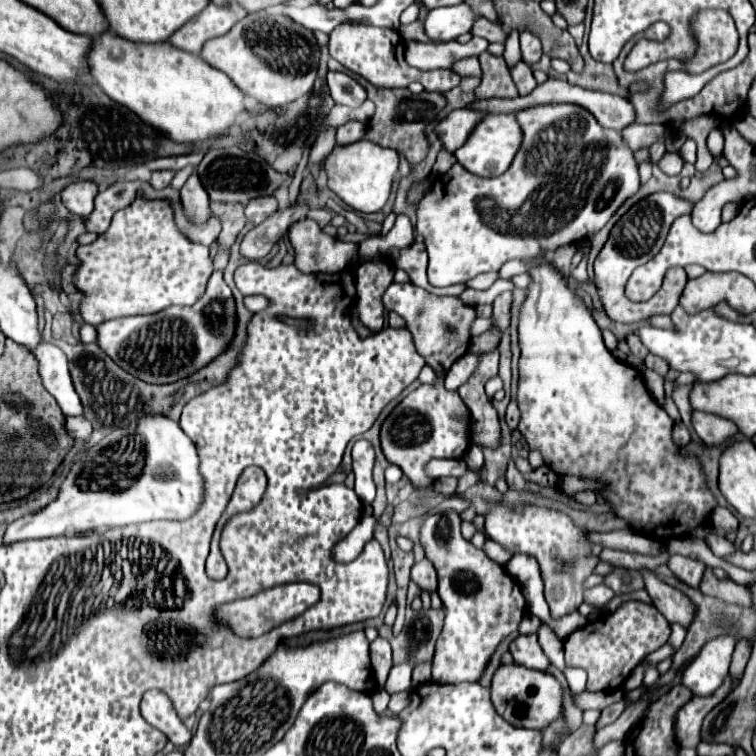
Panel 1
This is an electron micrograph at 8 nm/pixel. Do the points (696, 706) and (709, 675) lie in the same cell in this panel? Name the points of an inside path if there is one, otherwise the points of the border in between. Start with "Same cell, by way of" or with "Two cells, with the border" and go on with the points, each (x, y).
Two cells, with the border (692, 696), (713, 695), (713, 693), (717, 692), (717, 689), (721, 688), (721, 685), (724, 685), (724, 682), (728, 680), (729, 677)

